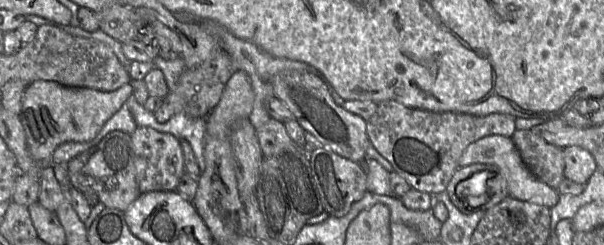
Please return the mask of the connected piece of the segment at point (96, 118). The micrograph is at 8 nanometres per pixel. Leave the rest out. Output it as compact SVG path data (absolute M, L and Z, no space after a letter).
M54 81L32 82L23 94L19 114L31 157L41 164L51 164L52 154L61 144L94 139L106 121L120 110L131 95L131 84L107 92L64 86Z

